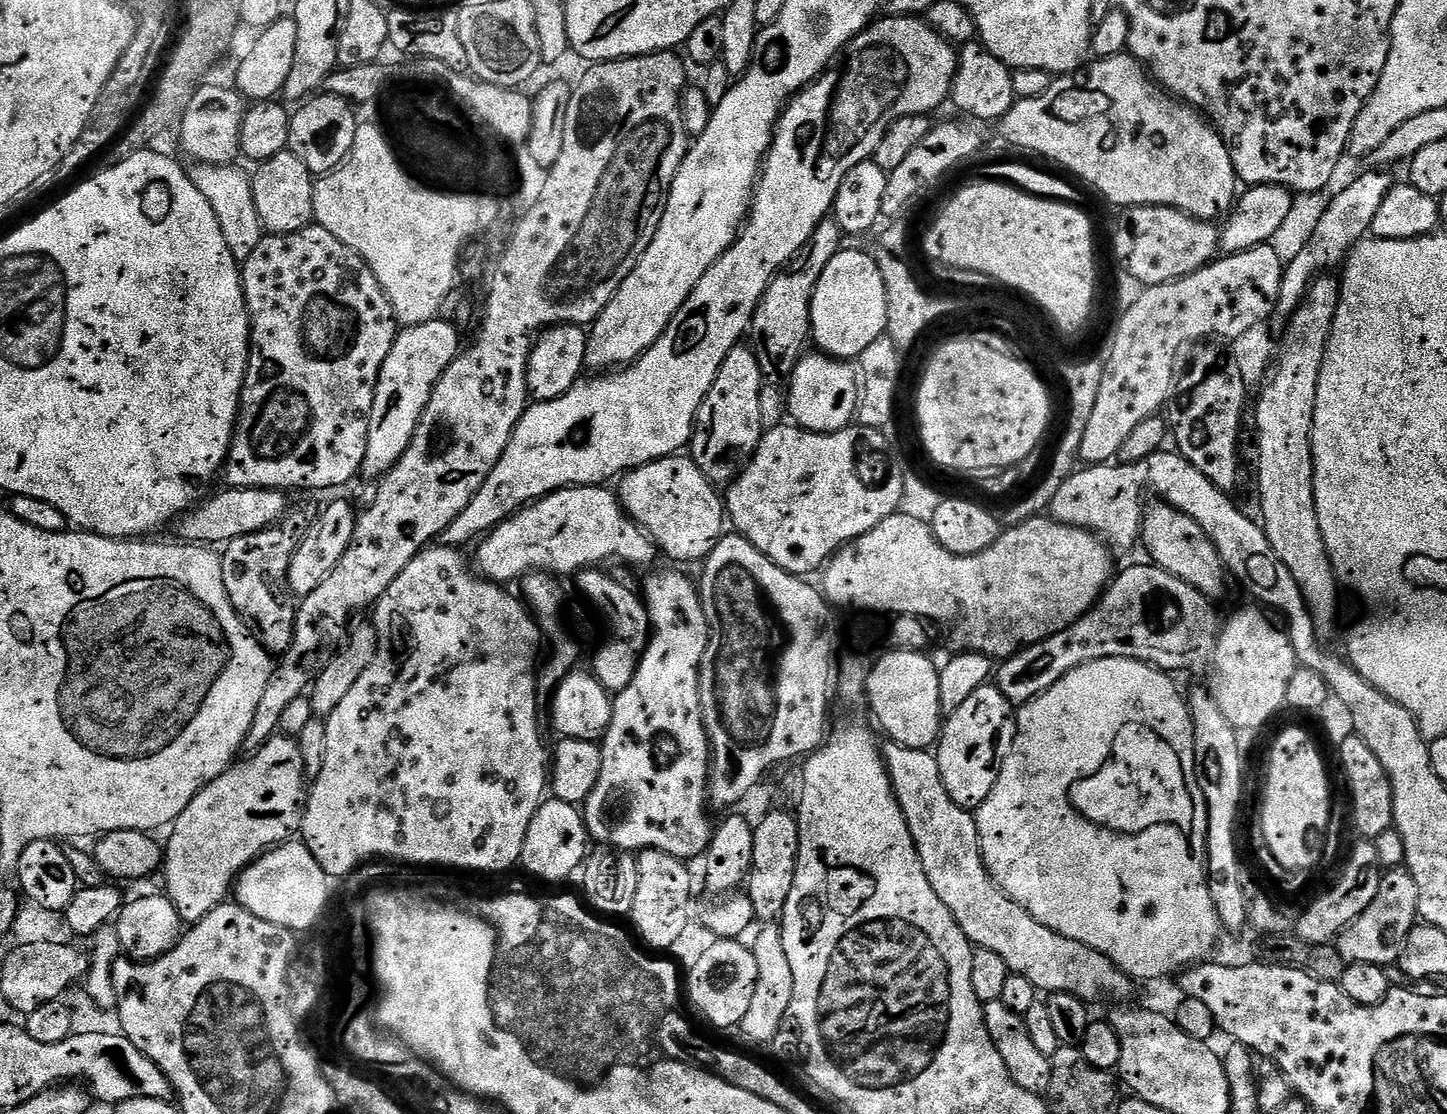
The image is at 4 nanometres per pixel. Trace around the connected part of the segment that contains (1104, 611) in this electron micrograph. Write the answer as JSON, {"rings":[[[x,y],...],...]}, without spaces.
{"rings":[[[1152,562],[1145,563],[1126,569],[1121,576],[1119,573],[1104,589],[1104,594],[1096,601],[1096,605],[1069,628],[1042,642],[1027,645],[995,669],[994,683],[1002,690],[1002,694],[1006,694],[1012,705],[1019,706],[1035,700],[1079,664],[1089,664],[1102,658],[1141,660],[1143,664],[1151,664],[1152,667],[1169,674],[1188,672],[1199,664],[1207,665],[1211,661],[1212,652],[1216,648],[1216,637],[1222,627],[1221,621],[1216,621],[1216,612],[1212,609],[1213,601],[1182,578],[1175,577]]]}

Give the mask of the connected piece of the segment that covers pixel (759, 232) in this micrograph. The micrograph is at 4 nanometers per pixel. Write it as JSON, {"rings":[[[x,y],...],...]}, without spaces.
{"rings":[[[891,14],[885,17],[885,20],[880,18],[869,24],[850,41],[839,61],[840,72],[835,72],[835,67],[828,67],[813,84],[796,93],[784,107],[772,133],[772,145],[764,158],[752,207],[740,235],[724,251],[722,258],[718,258],[710,270],[706,270],[658,342],[654,342],[654,346],[650,346],[650,350],[646,350],[634,363],[611,374],[596,374],[593,380],[581,378],[558,398],[529,403],[506,446],[504,456],[498,458],[498,466],[490,470],[490,478],[482,482],[470,506],[466,506],[466,510],[462,510],[462,514],[458,514],[458,518],[454,518],[454,522],[450,522],[450,526],[438,537],[443,547],[463,549],[463,544],[483,537],[503,520],[515,516],[519,509],[543,500],[559,488],[581,484],[604,486],[612,482],[608,480],[615,481],[625,470],[640,468],[664,456],[675,456],[689,447],[696,415],[710,386],[714,386],[714,378],[718,378],[718,370],[726,354],[730,354],[730,350],[743,341],[740,340],[743,336],[745,339],[770,282],[800,255],[816,227],[831,213],[838,186],[842,186],[842,178],[846,178],[846,174],[850,174],[858,162],[875,157],[878,142],[882,142],[886,130],[890,130],[898,118],[927,116],[935,113],[935,108],[943,100],[949,99],[952,80],[956,76],[957,49],[943,40],[923,19]]]}

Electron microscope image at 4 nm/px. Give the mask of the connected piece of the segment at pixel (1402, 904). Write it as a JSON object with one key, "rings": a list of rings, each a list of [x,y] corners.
{"rings":[[[1407,867],[1387,869],[1381,875],[1380,889],[1374,894],[1374,902],[1362,910],[1362,914],[1336,937],[1334,943],[1348,964],[1370,962],[1381,966],[1395,965],[1400,953],[1405,951],[1408,936],[1418,923],[1418,882],[1408,873]]]}

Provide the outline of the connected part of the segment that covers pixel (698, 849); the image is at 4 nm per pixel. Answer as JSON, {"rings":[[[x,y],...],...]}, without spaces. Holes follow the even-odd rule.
{"rings":[[[680,572],[650,573],[644,580],[642,599],[648,609],[651,628],[648,644],[636,665],[635,674],[623,689],[615,693],[610,726],[600,744],[602,774],[598,774],[598,786],[594,786],[590,798],[583,805],[584,825],[588,827],[589,837],[595,843],[597,840],[597,845],[607,845],[618,853],[639,854],[653,848],[692,862],[695,856],[697,859],[707,852],[714,831],[714,820],[708,817],[708,770],[712,762],[712,747],[700,705],[700,659],[702,654],[706,654],[708,645],[708,619],[697,581]],[[659,736],[669,736],[676,743],[676,757],[665,768],[656,765],[656,756],[652,753]],[[623,796],[628,805],[612,824],[608,815]]]}

